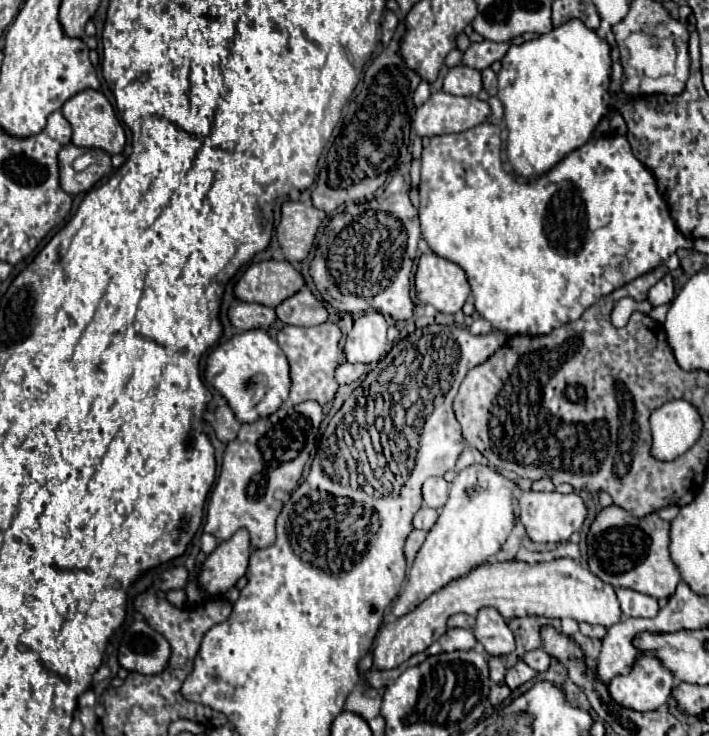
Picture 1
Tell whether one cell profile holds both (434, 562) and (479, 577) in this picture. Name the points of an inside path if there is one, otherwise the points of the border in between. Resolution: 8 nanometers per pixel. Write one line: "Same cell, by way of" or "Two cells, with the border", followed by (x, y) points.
Two cells, with the border (424, 601), (434, 592), (438, 592), (438, 590), (450, 584), (450, 582), (458, 580), (462, 576), (467, 576), (474, 568), (488, 563)

